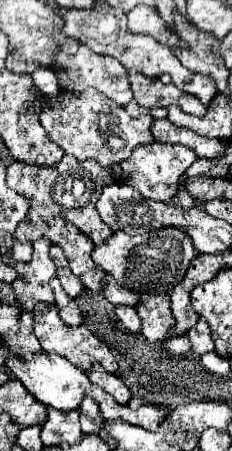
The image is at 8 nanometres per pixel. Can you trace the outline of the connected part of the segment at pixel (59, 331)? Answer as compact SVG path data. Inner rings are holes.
M38 303L34 307L34 333L36 333L36 337L38 337L38 341L40 341L44 351L58 353L58 355L66 357L70 363L74 363L76 367L84 369L84 371L88 371L92 367L92 363L98 361L98 363L104 365L106 371L112 371L112 373L120 375L118 373L118 363L116 363L110 347L104 341L100 341L84 323L80 327L64 325L54 303Z

